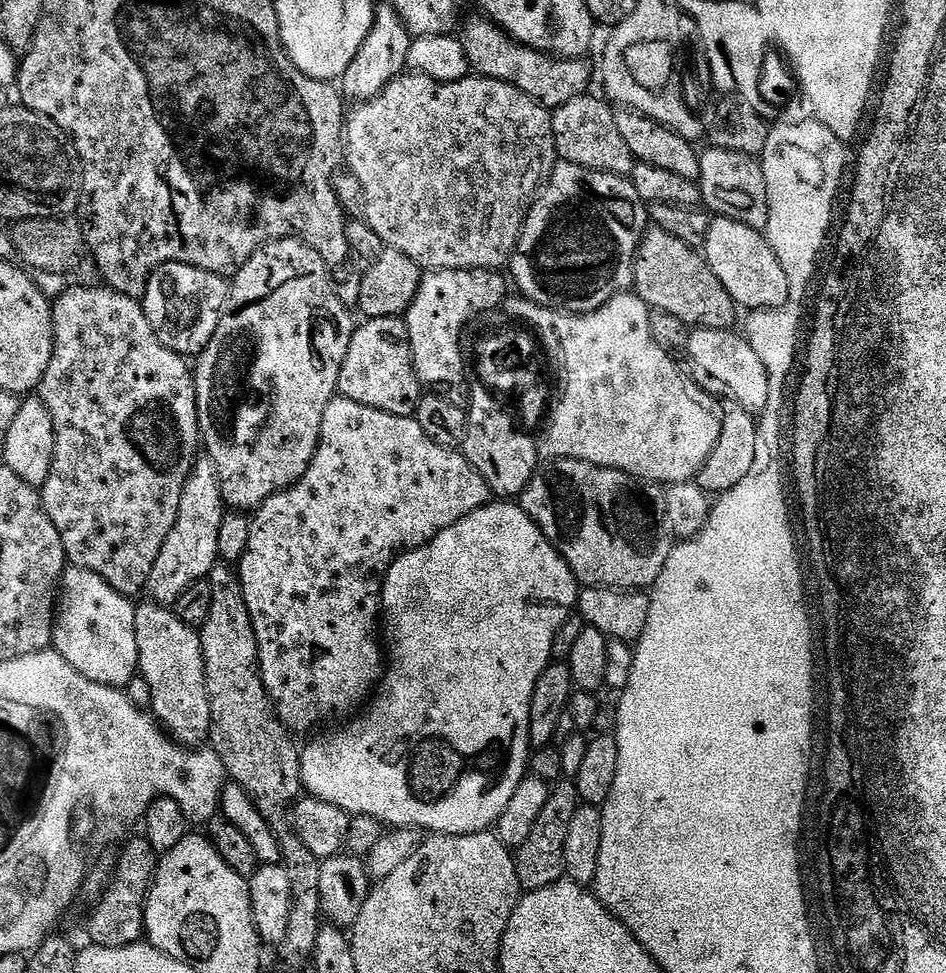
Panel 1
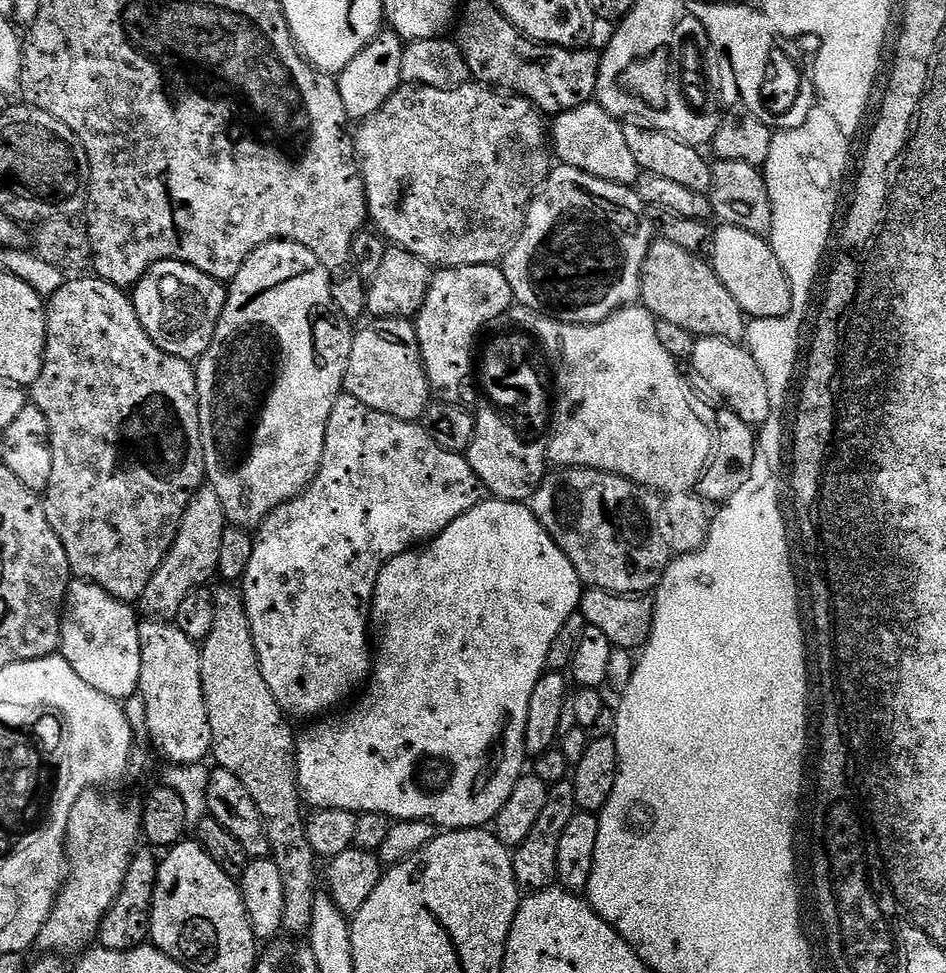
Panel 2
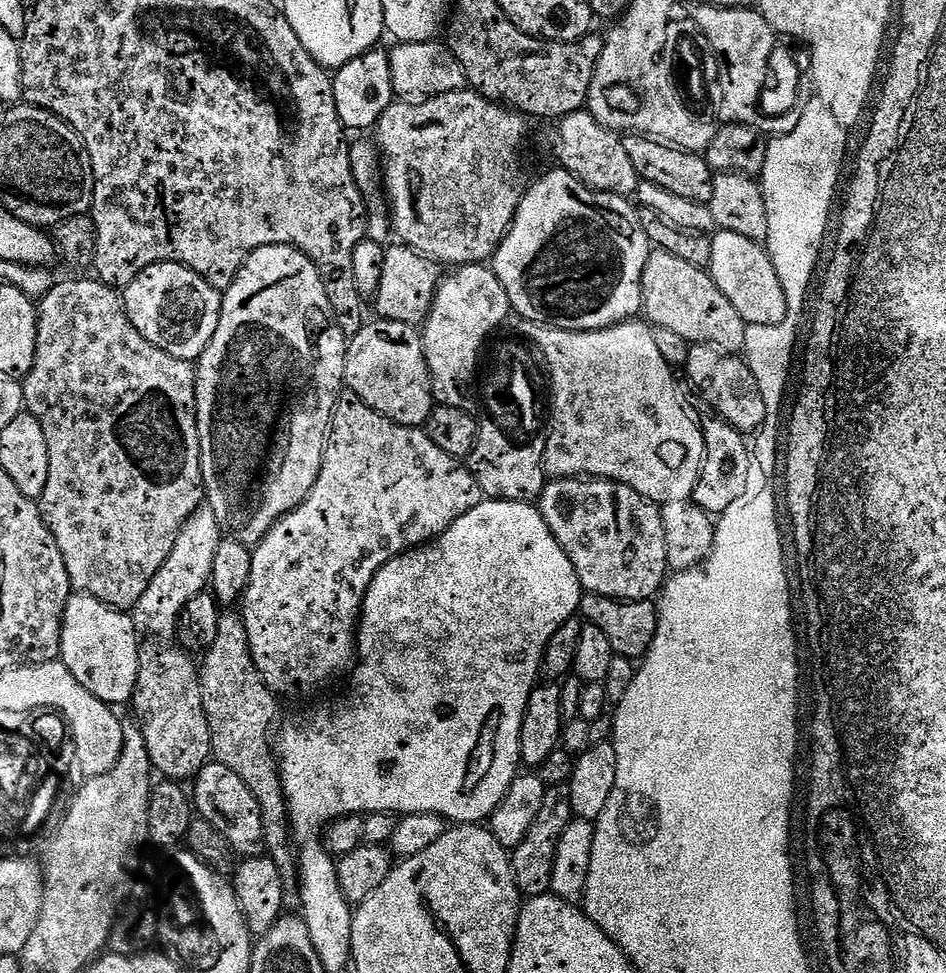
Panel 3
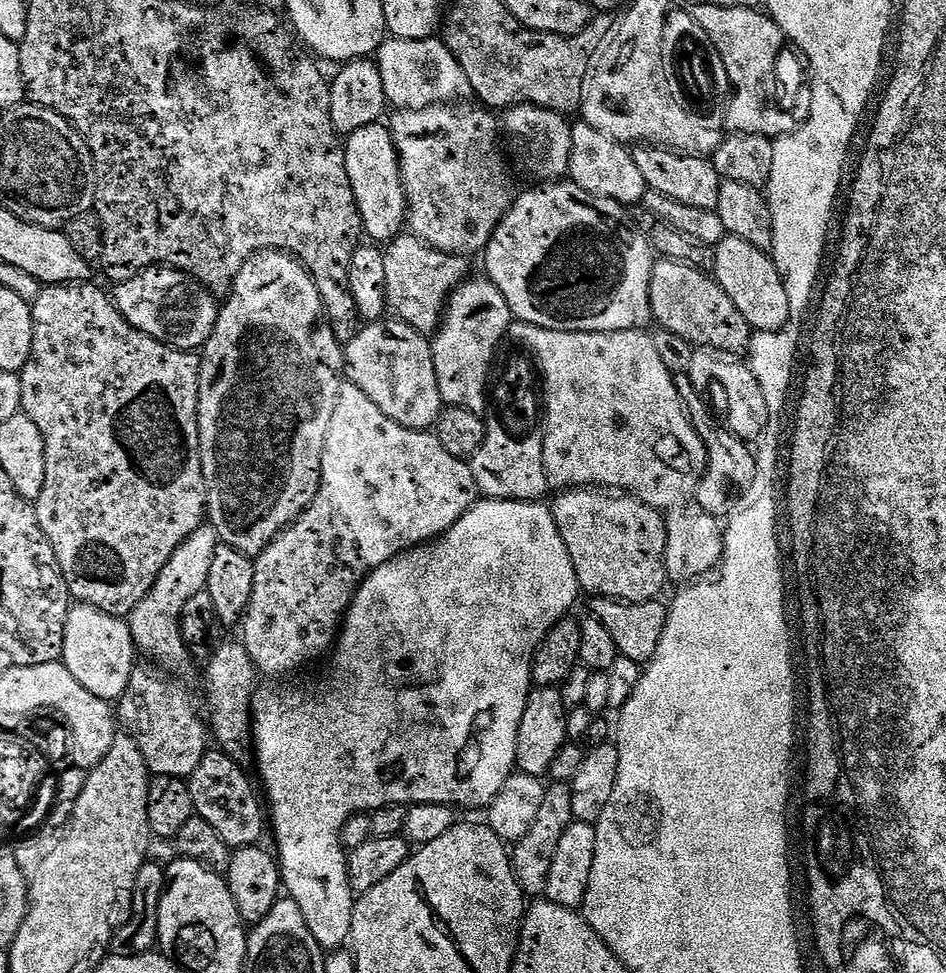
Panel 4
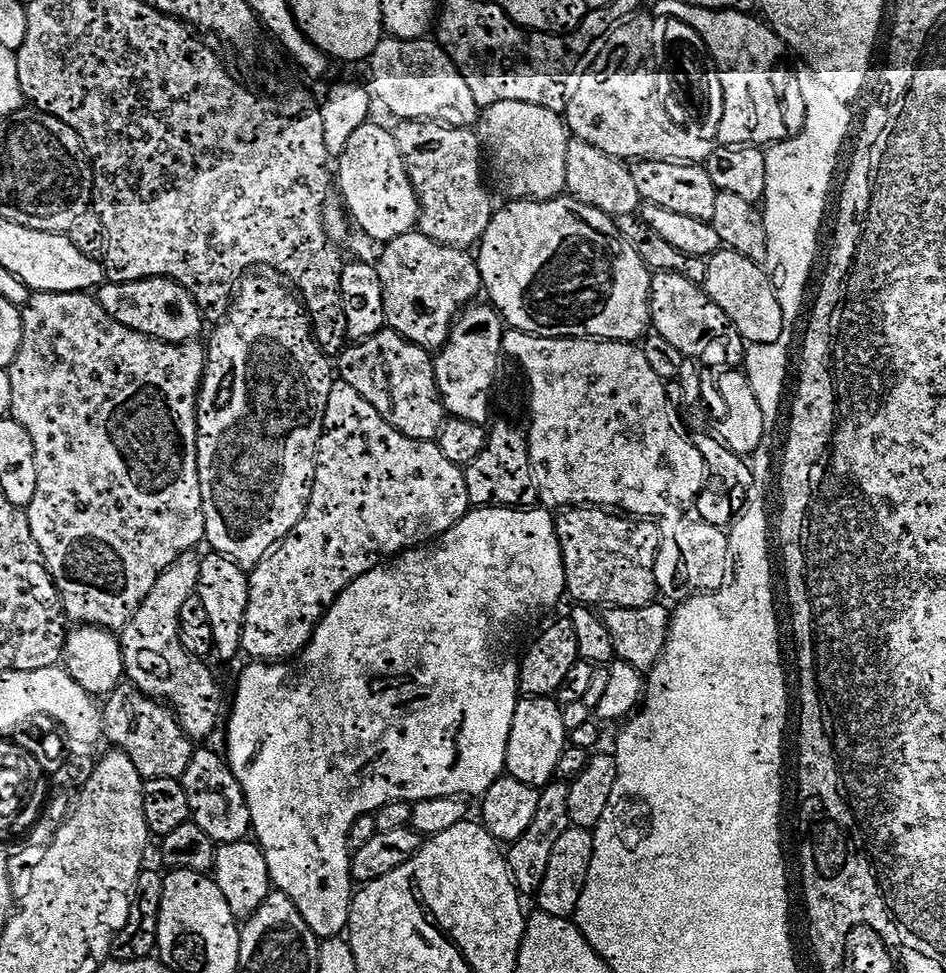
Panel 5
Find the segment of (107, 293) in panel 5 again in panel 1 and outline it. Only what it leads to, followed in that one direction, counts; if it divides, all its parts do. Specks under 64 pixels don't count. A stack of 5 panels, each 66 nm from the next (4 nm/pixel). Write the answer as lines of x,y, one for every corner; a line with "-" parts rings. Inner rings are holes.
164,264
148,280
142,303
146,318
162,346
185,358
196,358
214,338
228,307
229,295
230,284
223,276
189,264

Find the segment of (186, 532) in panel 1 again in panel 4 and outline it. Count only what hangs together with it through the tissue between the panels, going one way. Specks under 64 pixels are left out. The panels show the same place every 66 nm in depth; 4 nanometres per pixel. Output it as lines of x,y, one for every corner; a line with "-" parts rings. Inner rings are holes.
208,522
201,524
190,538
186,538
186,542
182,542
182,546
178,546
178,550
174,550
174,554
170,554
170,562
162,566
162,574
158,574
146,598
142,598
142,602
134,606
132,615
127,617
137,653
144,655
145,652
152,659
149,661
155,662
161,669
184,668
190,659
189,648
180,632
180,619
190,598
207,589
211,563
218,547
216,532
211,526

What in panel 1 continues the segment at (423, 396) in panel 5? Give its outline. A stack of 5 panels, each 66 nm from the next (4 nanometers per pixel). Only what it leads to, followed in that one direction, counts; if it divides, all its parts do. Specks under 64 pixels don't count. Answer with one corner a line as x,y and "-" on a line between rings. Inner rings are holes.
367,319
353,331
350,350
339,372
337,391
343,399
392,413
413,417
422,395
422,383
413,366
413,356
405,319

